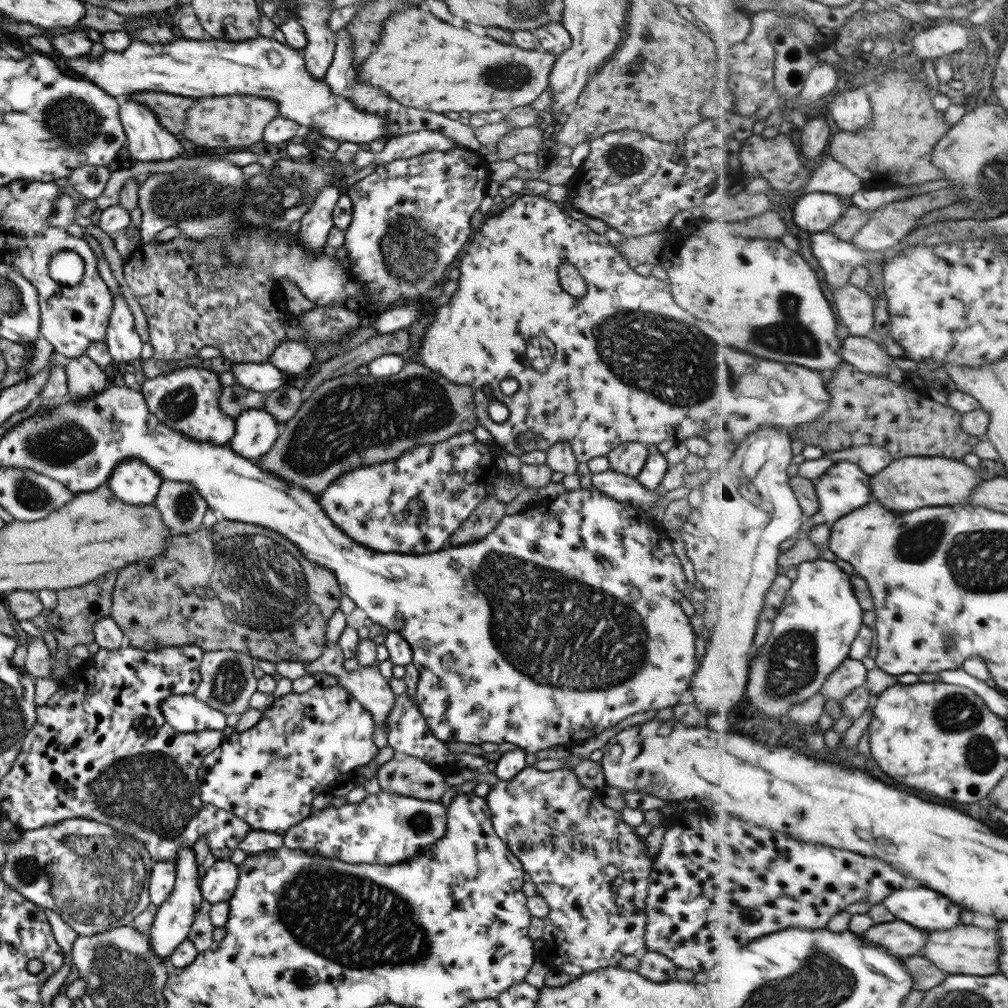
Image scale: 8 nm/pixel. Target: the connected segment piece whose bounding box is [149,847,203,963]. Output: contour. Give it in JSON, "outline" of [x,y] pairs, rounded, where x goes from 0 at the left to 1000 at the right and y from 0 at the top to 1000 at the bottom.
{"outline":[[[181,840],[176,845],[172,856],[175,864],[173,881],[169,884],[169,889],[159,899],[156,899],[148,926],[151,944],[155,945],[159,952],[165,952],[166,955],[168,955],[173,940],[177,940],[177,937],[181,937],[183,933],[187,932],[190,916],[193,914],[194,906],[198,903],[201,894],[193,843],[190,840]]]}

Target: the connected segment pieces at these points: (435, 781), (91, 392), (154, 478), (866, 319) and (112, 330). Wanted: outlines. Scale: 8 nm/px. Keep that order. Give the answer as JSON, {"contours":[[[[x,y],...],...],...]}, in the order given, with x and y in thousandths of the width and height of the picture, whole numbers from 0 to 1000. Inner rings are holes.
{"contours":[[[[392,750],[374,764],[378,784],[436,796],[440,788],[441,769],[410,750]]],[[[84,351],[64,358],[68,397],[82,397],[101,389],[108,381],[109,370]]],[[[123,456],[111,468],[106,482],[117,496],[128,501],[151,501],[156,497],[161,475],[139,456]]],[[[845,281],[837,287],[827,287],[826,290],[836,321],[840,321],[849,333],[866,332],[869,323],[867,294],[859,287],[852,287]]],[[[121,291],[112,292],[111,310],[103,339],[113,357],[138,361],[141,339]]]]}

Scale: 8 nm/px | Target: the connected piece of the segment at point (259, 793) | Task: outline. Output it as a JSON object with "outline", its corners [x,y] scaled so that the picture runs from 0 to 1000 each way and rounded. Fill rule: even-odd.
{"outline":[[[337,679],[326,682],[316,680],[300,688],[294,688],[292,686],[289,686],[279,691],[273,692],[268,702],[261,704],[259,713],[248,724],[228,728],[227,732],[220,733],[220,738],[214,744],[206,748],[201,759],[195,766],[199,793],[206,798],[214,800],[214,802],[224,803],[232,807],[236,812],[245,815],[252,823],[263,823],[264,825],[281,828],[287,821],[306,812],[306,809],[309,808],[308,801],[313,790],[317,787],[326,786],[333,780],[345,778],[345,776],[353,777],[351,770],[353,770],[355,762],[361,760],[361,758],[365,758],[365,756],[369,756],[371,750],[376,745],[371,734],[371,718],[372,714],[369,708],[359,700],[359,697],[354,692],[349,690],[346,685],[343,685]]]}

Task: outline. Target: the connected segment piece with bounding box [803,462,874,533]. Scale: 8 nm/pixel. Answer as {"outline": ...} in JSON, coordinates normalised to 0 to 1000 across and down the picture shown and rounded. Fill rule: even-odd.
{"outline":[[[847,458],[828,459],[822,466],[809,477],[810,485],[812,485],[812,493],[815,499],[812,510],[804,513],[804,516],[798,520],[798,527],[806,529],[810,523],[815,521],[827,522],[834,517],[834,514],[840,513],[842,510],[851,508],[856,502],[862,500],[866,496],[866,472],[859,470],[853,460]]]}

